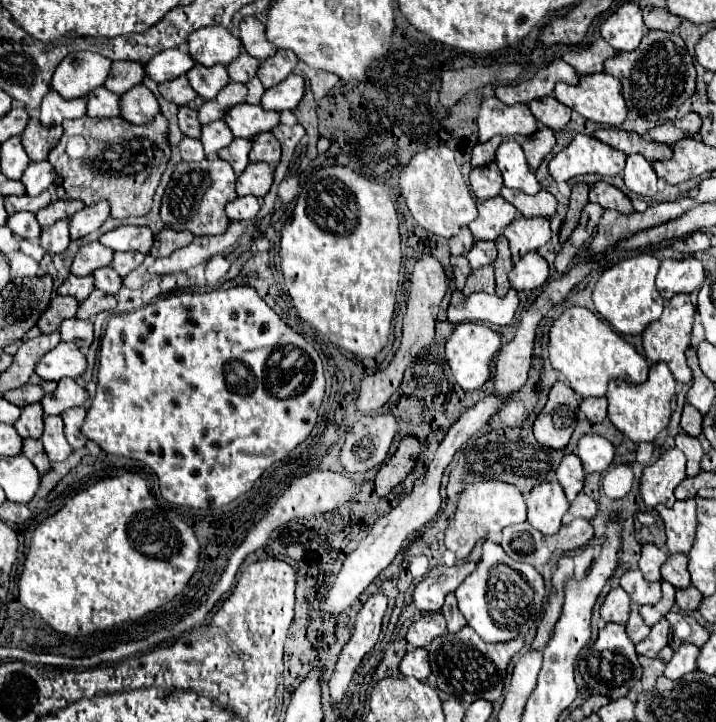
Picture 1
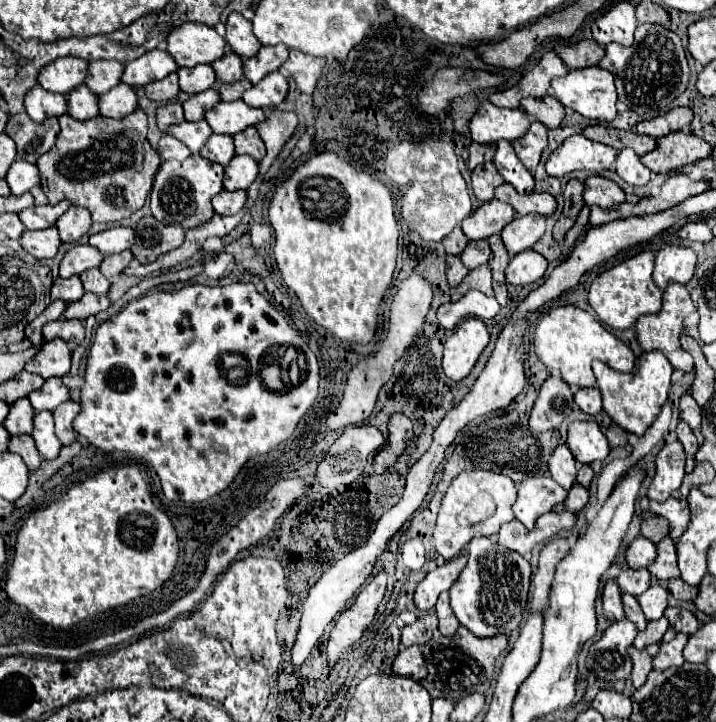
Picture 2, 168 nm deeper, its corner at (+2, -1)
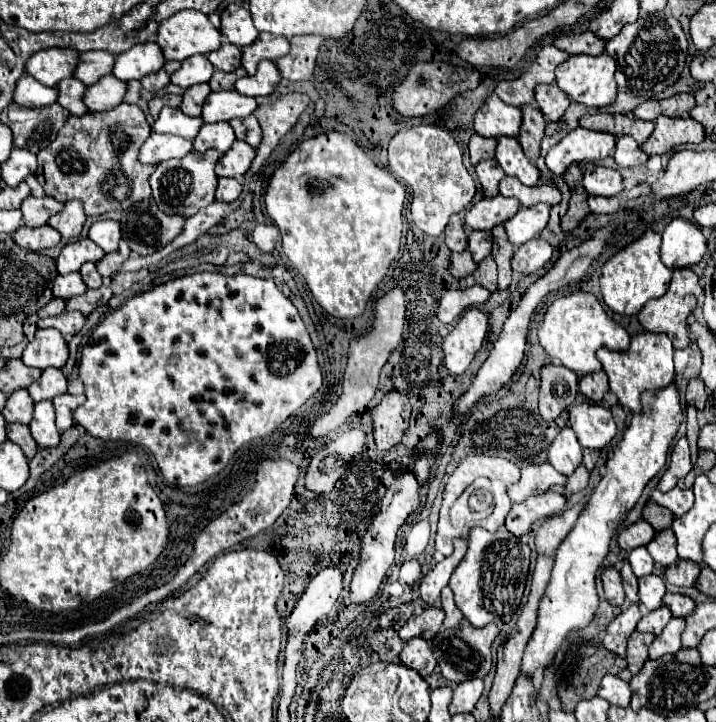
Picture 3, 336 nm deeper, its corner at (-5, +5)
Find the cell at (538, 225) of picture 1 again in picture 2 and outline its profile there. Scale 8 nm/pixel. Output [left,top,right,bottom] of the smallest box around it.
[501,214,545,256]

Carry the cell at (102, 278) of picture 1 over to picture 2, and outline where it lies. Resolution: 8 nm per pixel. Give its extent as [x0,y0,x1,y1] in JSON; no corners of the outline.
[81,268,111,294]

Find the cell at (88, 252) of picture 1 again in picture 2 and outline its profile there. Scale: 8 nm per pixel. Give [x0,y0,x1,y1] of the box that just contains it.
[59,244,105,278]

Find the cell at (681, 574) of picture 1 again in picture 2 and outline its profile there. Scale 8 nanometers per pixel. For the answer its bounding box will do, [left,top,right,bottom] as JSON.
[649,536,679,580]

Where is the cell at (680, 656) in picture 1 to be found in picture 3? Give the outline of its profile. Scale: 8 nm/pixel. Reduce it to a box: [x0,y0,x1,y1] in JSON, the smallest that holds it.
[648,618,686,658]

